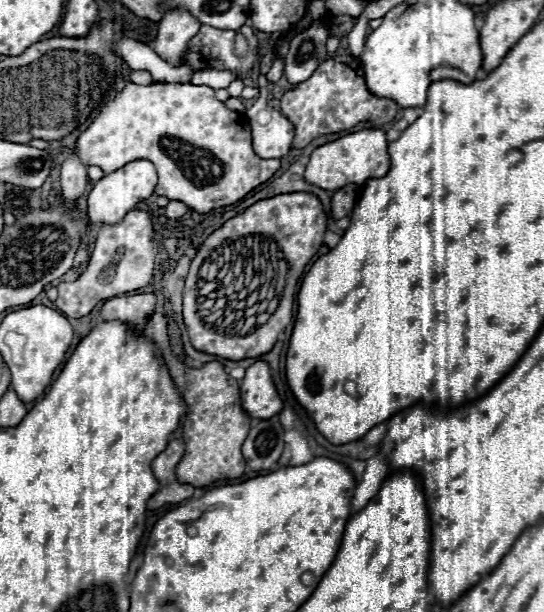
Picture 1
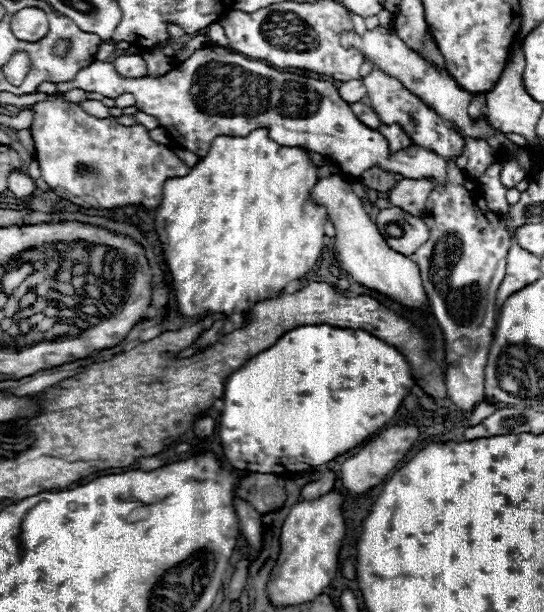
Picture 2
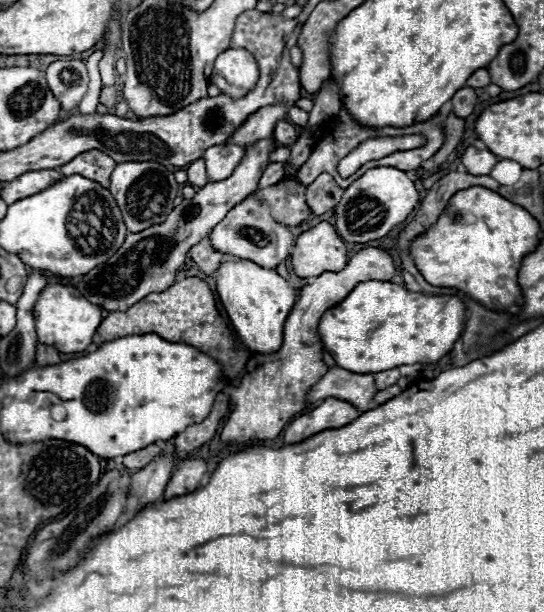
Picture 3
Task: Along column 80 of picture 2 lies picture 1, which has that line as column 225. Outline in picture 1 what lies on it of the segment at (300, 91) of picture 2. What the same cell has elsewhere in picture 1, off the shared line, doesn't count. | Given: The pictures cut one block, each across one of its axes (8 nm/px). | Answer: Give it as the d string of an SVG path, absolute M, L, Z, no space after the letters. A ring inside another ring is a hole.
M196 70L192 76L192 84L210 86L214 90L228 88L230 82L234 82L234 80L238 80L238 76L228 70Z

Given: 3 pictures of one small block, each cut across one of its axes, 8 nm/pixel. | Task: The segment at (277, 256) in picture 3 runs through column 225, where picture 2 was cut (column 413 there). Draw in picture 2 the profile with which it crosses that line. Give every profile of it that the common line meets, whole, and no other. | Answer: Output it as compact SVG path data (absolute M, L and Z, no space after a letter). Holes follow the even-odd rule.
M400 208L380 210L376 216L376 226L386 244L404 256L414 254L428 240L426 224L422 224L420 218L406 216Z

